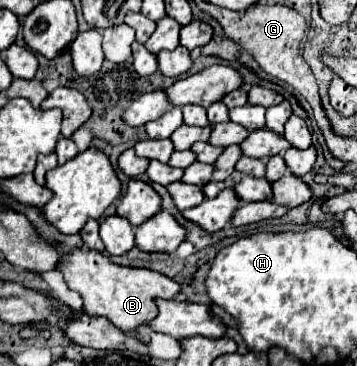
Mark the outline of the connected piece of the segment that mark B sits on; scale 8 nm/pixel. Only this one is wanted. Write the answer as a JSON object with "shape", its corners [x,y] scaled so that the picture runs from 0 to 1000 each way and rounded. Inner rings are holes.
{"shape":[[[213,678],[196,694],[174,699],[162,732],[190,770],[190,787],[213,792],[235,814],[235,847],[252,863],[291,863],[347,907],[381,907],[392,891],[431,874],[443,858],[437,814],[487,820],[487,809],[504,798],[499,770],[443,743],[409,732],[325,727],[291,694],[246,678]]]}

